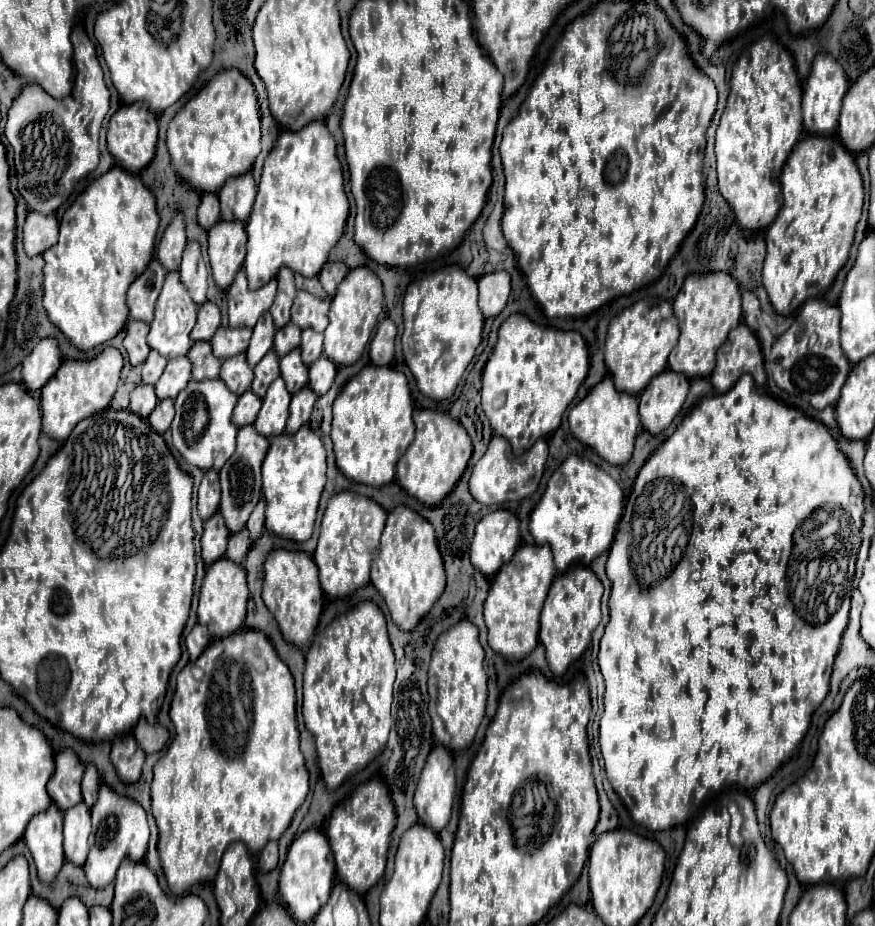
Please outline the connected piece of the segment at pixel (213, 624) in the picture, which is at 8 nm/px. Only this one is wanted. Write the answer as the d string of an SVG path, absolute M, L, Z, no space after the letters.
M228 558L216 560L206 568L206 576L202 580L200 590L200 606L198 606L198 622L206 626L214 638L230 636L240 630L246 618L246 602L248 602L248 584L246 570L242 564L234 564Z

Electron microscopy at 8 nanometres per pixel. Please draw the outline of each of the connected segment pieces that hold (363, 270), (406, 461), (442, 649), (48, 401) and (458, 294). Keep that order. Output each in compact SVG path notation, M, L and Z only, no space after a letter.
M368 266L352 268L338 286L332 304L330 304L330 322L324 330L324 356L328 356L334 364L354 364L364 346L370 342L370 336L378 324L378 318L382 314L382 282Z
M430 408L416 410L414 424L416 436L408 446L406 454L396 464L396 480L410 496L418 498L428 506L436 506L450 494L454 484L460 480L472 456L472 442L460 422L450 418L450 414L446 412L436 412Z
M460 620L454 628L442 632L434 644L428 672L428 694L434 742L446 746L450 752L468 748L484 718L488 696L484 650L478 640L478 628L470 620Z
M104 348L92 360L64 360L58 372L40 390L42 432L58 442L64 442L80 420L108 408L116 392L122 368L124 360L116 348Z
M458 264L434 270L414 280L402 300L404 360L424 396L446 400L454 394L466 366L482 340L484 314L478 306L476 278L470 278Z

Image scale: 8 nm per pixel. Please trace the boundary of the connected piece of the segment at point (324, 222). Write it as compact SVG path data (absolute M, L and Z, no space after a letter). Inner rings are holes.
M312 120L302 130L284 130L264 162L258 196L246 222L248 254L244 272L248 286L252 290L260 288L282 266L308 278L318 276L332 246L342 236L348 208L336 144L326 124Z

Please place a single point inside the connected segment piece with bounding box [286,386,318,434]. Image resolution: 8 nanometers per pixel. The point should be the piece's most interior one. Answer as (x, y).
(301, 406)

